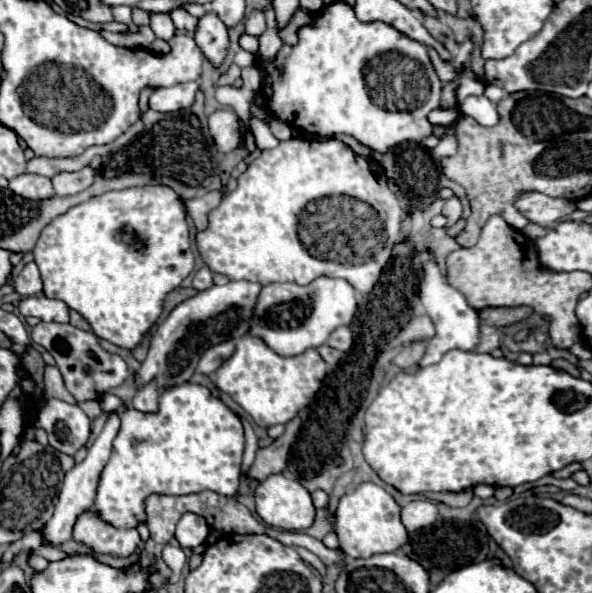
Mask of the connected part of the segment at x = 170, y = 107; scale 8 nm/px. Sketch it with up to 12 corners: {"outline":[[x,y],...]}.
{"outline":[[195,81],[159,87],[149,107],[165,113],[193,105]]}

